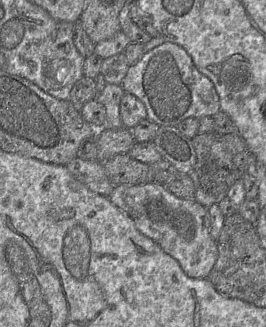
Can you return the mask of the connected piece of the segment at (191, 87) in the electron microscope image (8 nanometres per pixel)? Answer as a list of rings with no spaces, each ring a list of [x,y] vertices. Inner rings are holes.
[[[163,42],[147,51],[136,64],[131,65],[121,87],[143,103],[147,119],[158,126],[176,127],[185,119],[199,120],[220,111],[219,98],[212,82],[198,71],[181,46],[171,42]]]

